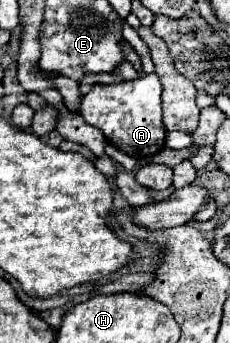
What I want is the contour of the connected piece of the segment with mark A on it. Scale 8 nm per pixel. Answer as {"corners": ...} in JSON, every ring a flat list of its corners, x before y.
{"corners":[[139,74,135,80,125,80,117,84,93,84,91,92,83,96,79,114,89,126,99,128,105,138,119,150,127,152,133,158,147,158,165,148,165,126,161,120,161,82,155,74]]}

